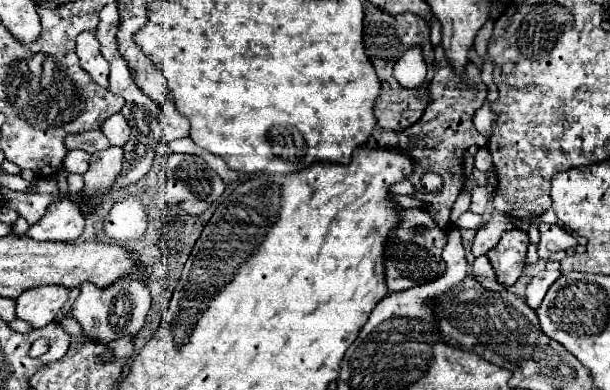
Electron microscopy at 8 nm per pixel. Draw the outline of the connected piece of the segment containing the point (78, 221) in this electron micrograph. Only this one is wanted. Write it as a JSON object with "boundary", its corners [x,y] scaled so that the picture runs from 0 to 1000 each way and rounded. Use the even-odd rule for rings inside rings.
{"boundary":[[[100,510],[77,531],[64,572],[51,577],[44,603],[61,618],[123,618],[136,597],[139,556],[126,521]]]}

